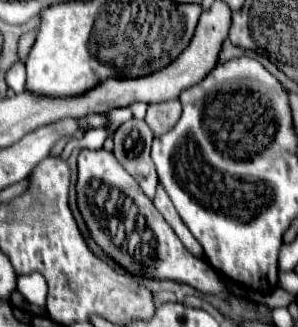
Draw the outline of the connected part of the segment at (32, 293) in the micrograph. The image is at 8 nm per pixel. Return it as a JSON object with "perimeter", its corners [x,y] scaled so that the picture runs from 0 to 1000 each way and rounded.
{"perimeter":[[[67,838],[54,850],[54,887],[67,887],[101,930],[134,942],[154,936],[154,856],[141,838]]]}

